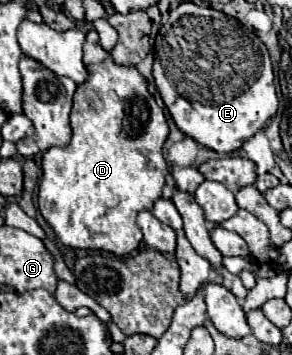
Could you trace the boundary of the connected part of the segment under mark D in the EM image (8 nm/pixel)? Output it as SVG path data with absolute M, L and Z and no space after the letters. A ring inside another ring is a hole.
M95 31L87 33L87 41L83 47L83 63L89 75L73 95L73 137L69 141L69 147L51 147L43 153L38 210L63 245L73 249L101 249L123 257L135 251L143 239L141 229L135 223L137 213L143 209L153 209L153 203L161 197L161 189L169 173L163 159L163 143L169 135L169 127L163 109L147 91L143 75L135 67L117 65L111 55L103 47L99 47L99 35ZM137 137L141 139L141 147L129 147L127 143L135 143Z

